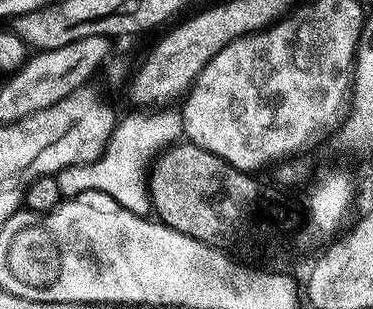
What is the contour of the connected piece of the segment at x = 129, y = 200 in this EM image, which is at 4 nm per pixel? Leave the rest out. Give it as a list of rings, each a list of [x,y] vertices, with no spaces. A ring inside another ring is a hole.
[[[166,108],[161,112],[134,113],[138,114],[132,115],[131,118],[123,117],[119,121],[118,127],[114,129],[113,136],[110,137],[108,148],[99,157],[98,161],[87,166],[73,166],[57,176],[56,181],[63,199],[73,199],[84,192],[104,192],[108,196],[112,196],[112,199],[126,208],[128,212],[145,216],[151,213],[150,183],[148,181],[151,167],[169,148],[183,141],[182,115],[174,108]]]

